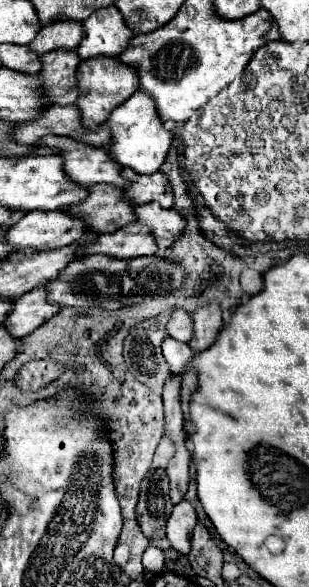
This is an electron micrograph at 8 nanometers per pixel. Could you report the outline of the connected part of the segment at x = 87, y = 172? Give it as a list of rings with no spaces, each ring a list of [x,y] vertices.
[[[47,137],[41,145],[61,149],[65,173],[77,185],[89,187],[95,183],[109,183],[125,189],[125,183],[129,183],[121,175],[123,167],[103,147],[93,147],[69,137]]]

